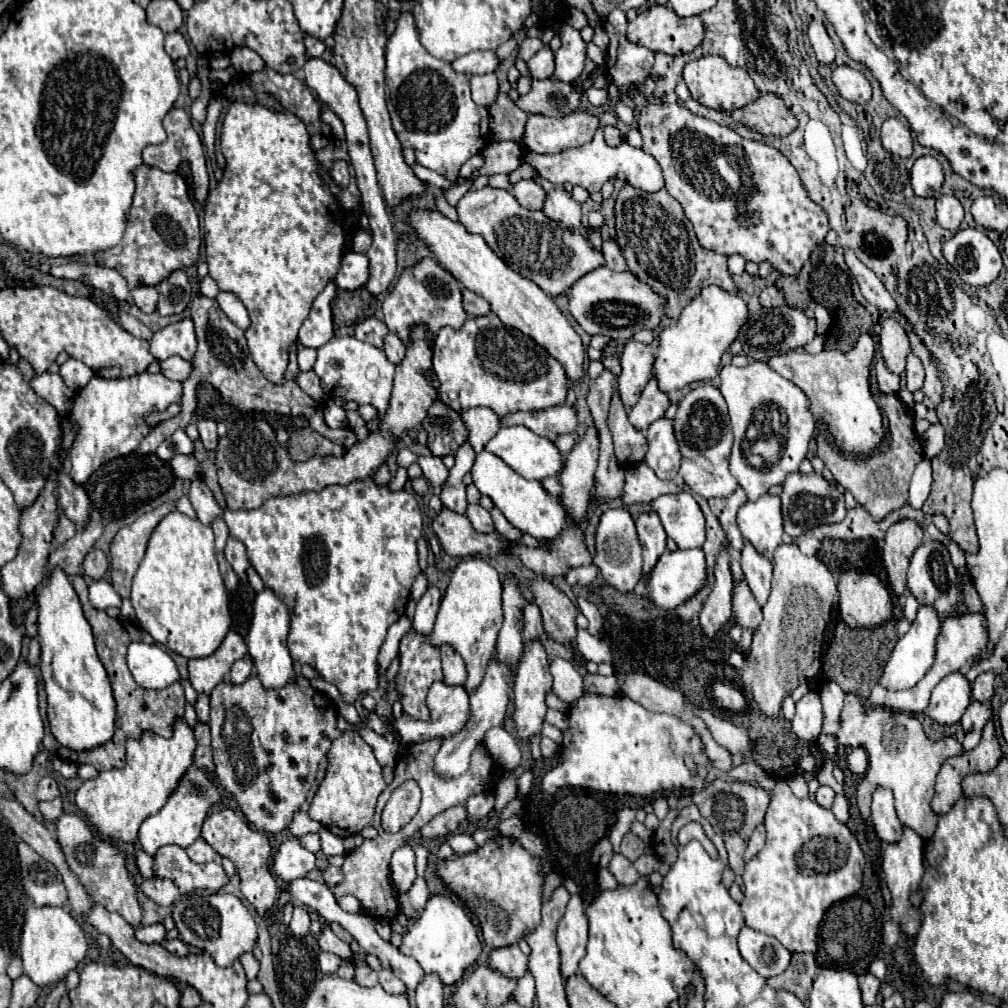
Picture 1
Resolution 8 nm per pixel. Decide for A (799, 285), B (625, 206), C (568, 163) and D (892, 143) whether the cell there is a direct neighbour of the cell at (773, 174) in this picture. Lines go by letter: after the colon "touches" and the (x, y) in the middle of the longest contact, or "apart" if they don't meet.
A: touches (799, 271)
B: touches (692, 225)
C: touches (657, 162)
D: apart

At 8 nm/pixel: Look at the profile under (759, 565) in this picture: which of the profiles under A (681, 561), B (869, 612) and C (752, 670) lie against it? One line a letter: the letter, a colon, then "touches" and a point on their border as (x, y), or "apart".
A: apart
B: apart
C: touches (770, 582)

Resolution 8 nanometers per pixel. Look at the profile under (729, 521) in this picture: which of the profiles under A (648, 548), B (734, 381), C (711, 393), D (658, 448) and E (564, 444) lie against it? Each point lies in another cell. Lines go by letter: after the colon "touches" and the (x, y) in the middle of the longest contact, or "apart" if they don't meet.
A: apart
B: touches (744, 491)
C: touches (723, 496)
D: apart
E: apart

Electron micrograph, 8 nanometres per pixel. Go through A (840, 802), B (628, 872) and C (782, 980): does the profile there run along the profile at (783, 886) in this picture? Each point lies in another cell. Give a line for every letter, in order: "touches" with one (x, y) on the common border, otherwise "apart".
A: touches (837, 818)
B: apart
C: touches (804, 953)

